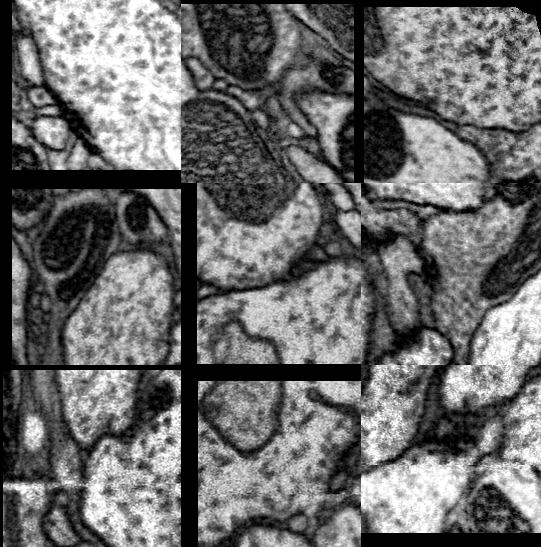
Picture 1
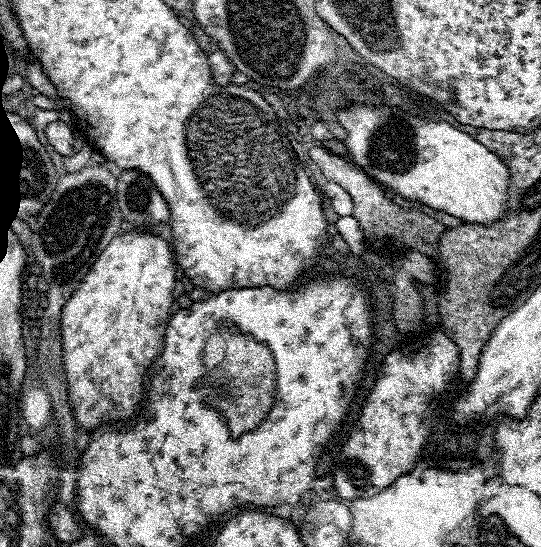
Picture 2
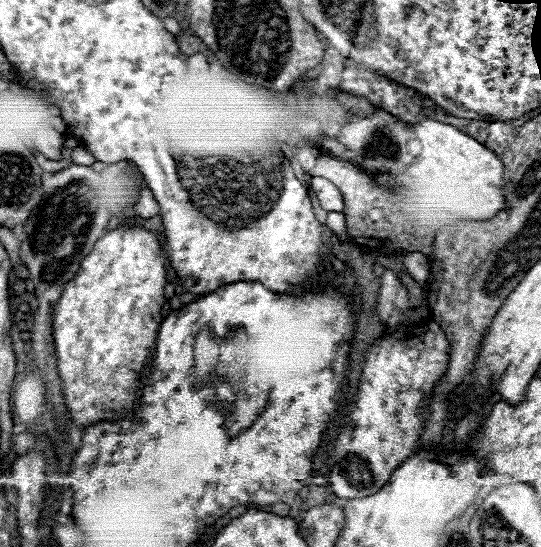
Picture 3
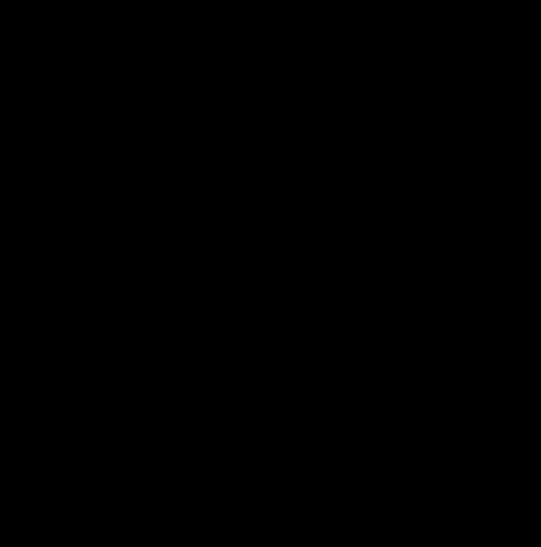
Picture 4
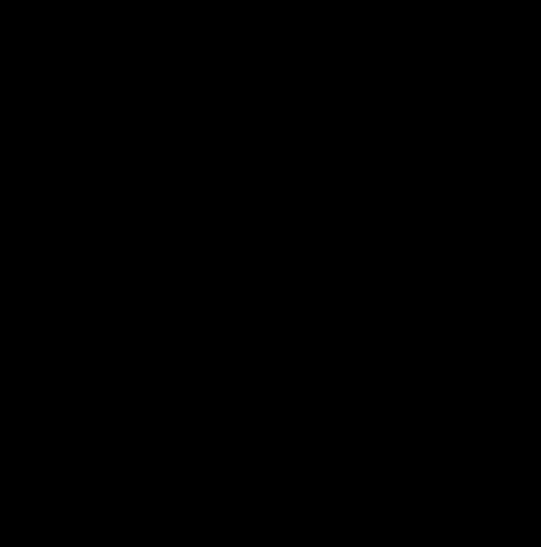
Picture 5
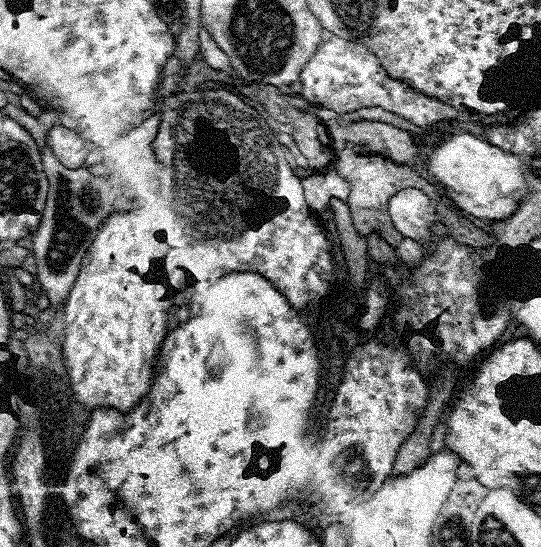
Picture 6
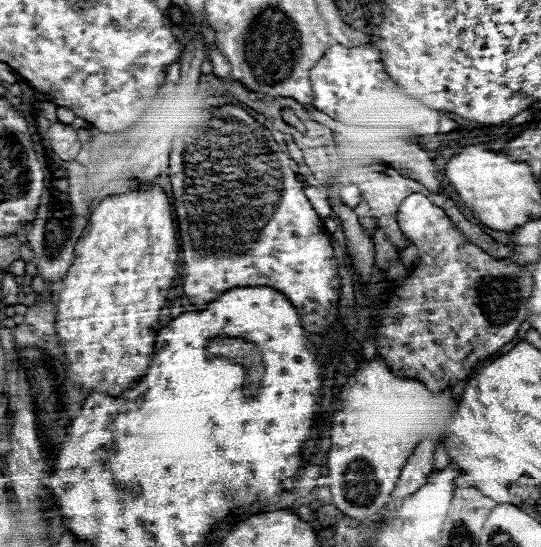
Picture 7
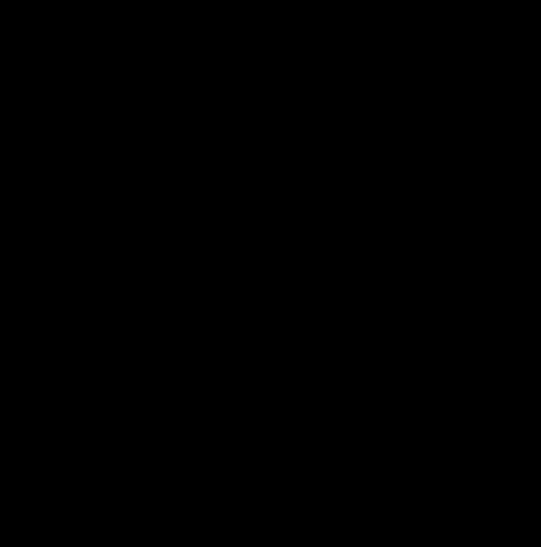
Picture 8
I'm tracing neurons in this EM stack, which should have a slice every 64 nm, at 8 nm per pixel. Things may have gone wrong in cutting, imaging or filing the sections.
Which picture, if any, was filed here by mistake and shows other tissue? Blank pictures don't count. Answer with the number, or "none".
none

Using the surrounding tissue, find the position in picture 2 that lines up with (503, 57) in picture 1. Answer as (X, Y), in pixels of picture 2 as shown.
(518, 60)

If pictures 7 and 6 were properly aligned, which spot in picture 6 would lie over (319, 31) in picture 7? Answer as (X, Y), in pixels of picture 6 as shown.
(313, 22)

